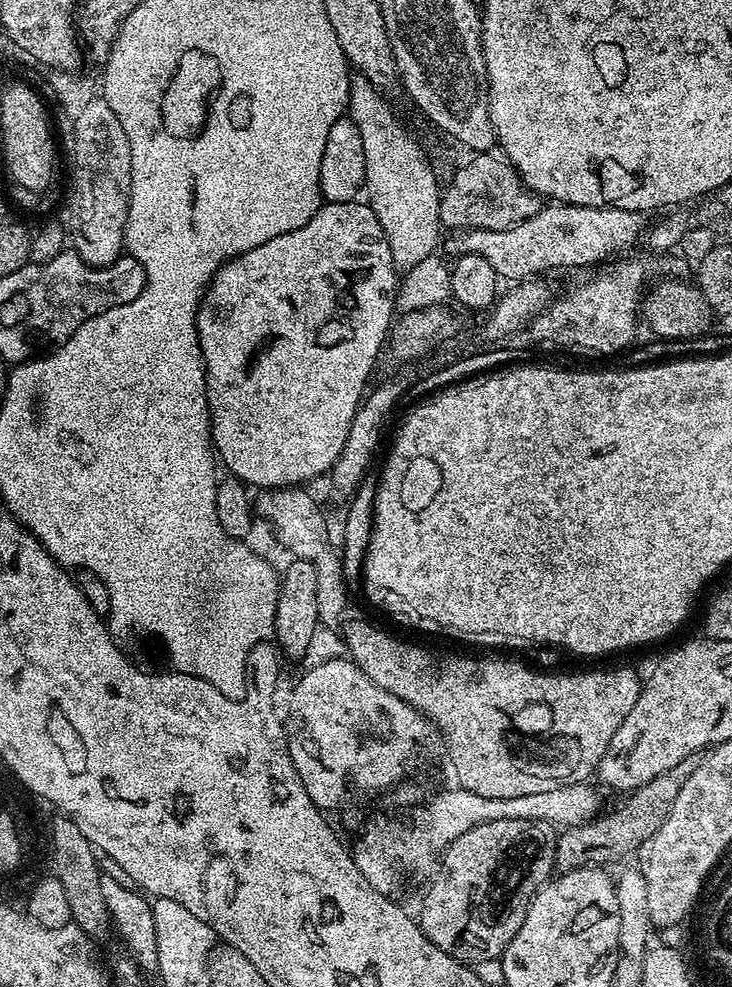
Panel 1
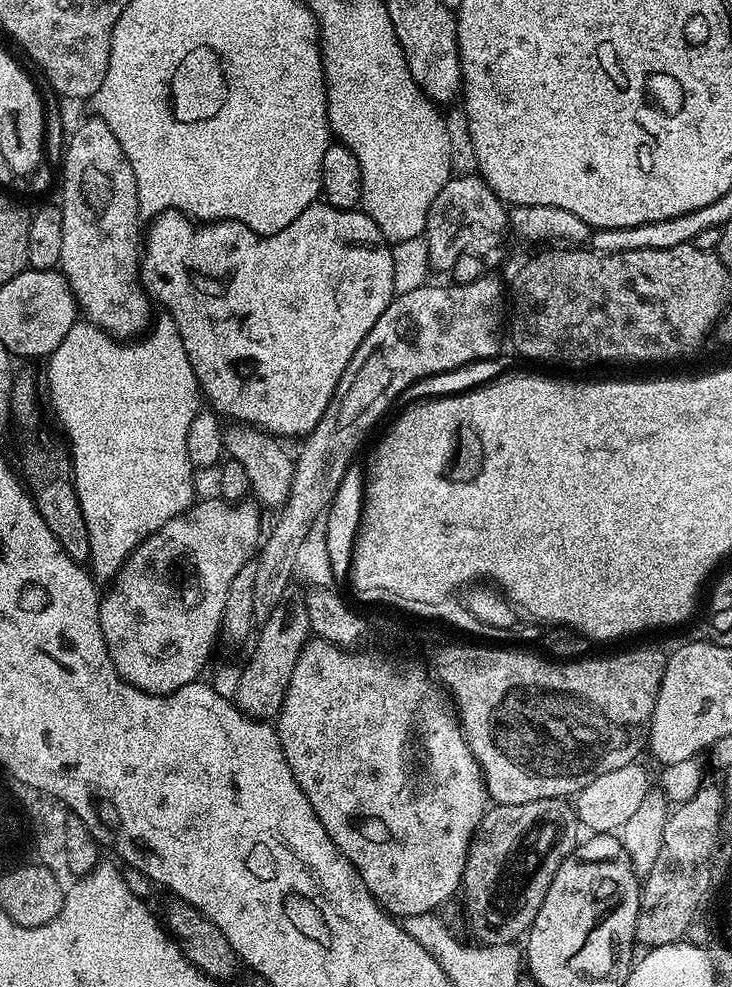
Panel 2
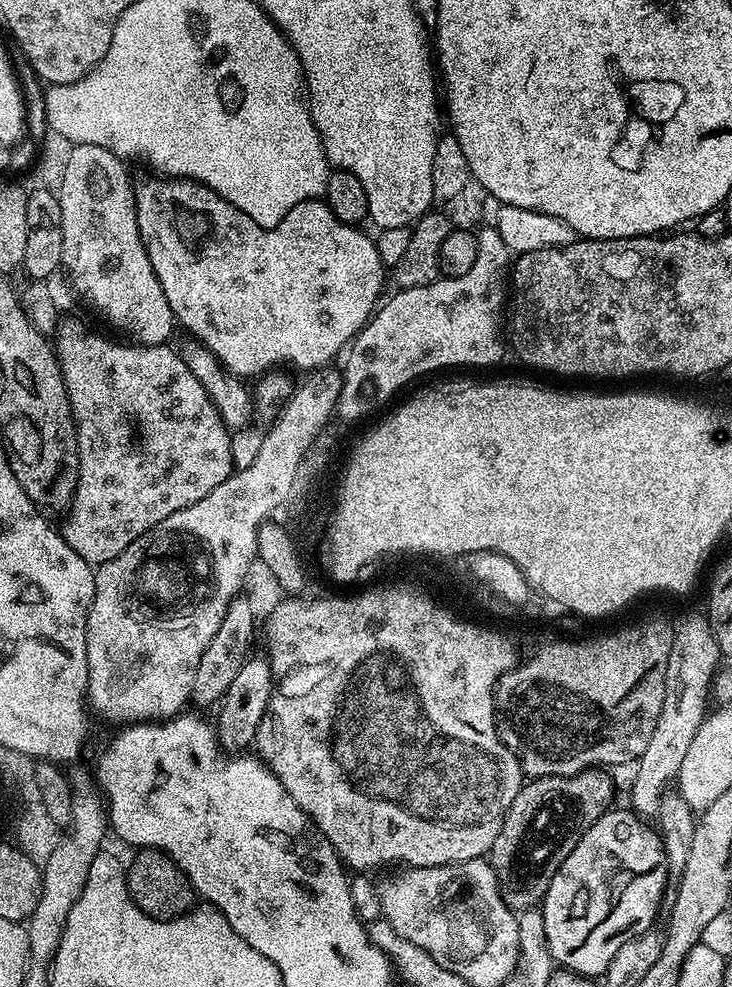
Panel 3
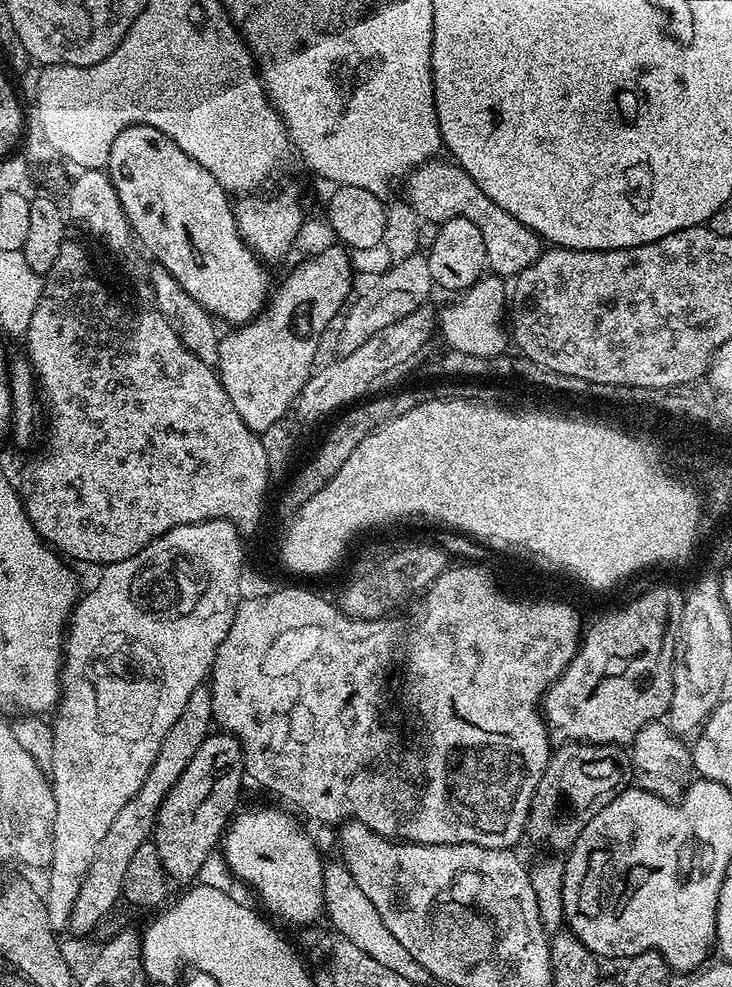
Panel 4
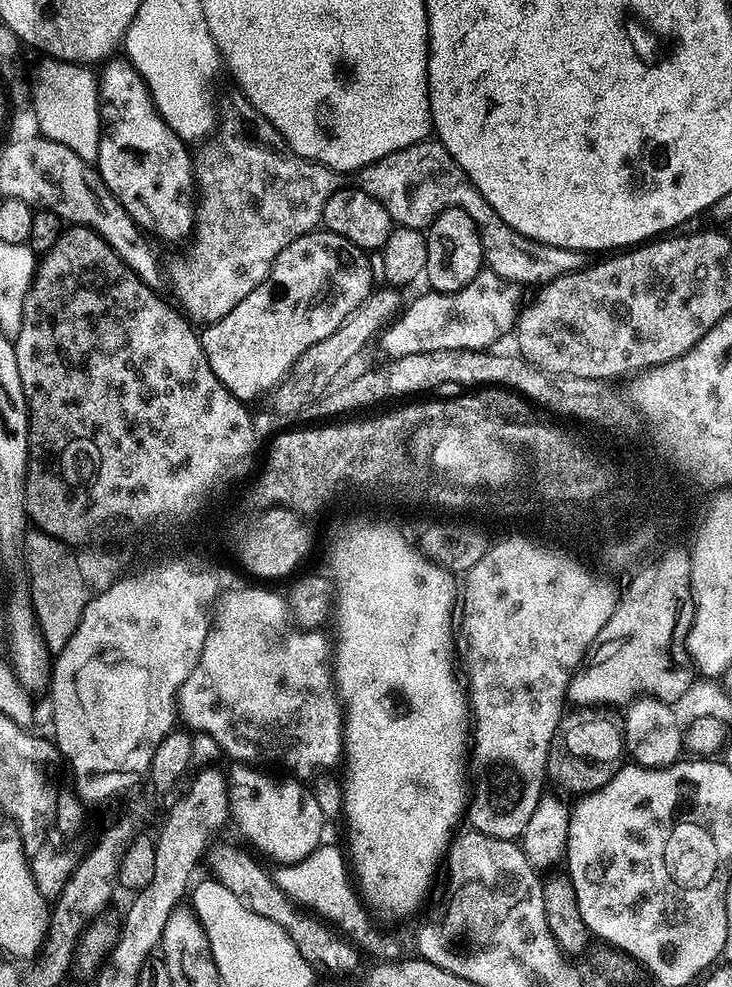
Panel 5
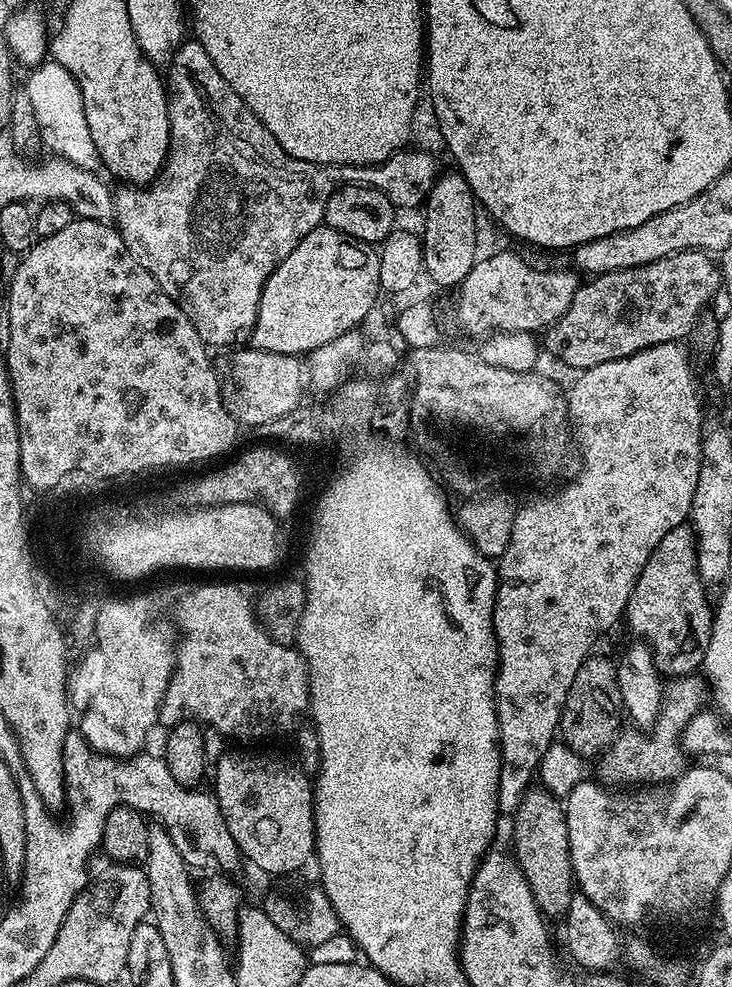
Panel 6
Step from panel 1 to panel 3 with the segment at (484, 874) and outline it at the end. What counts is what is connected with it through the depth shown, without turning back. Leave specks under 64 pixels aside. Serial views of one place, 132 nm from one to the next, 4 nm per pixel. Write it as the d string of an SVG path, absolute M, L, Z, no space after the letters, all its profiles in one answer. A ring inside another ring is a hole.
M590 768L576 776L542 776L532 778L521 788L514 802L504 815L502 830L494 838L490 853L490 863L496 872L496 879L503 889L502 895L509 908L513 910L535 909L544 899L544 891L550 886L548 872L557 872L562 862L578 846L582 834L605 812L609 811L612 800L612 780L607 771Z

